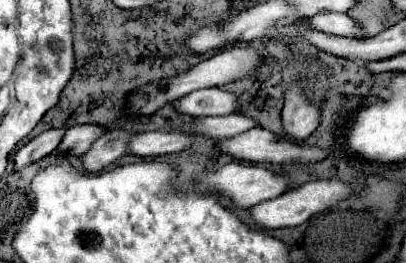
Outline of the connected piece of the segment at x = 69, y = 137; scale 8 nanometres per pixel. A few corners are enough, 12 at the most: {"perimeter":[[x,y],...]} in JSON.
{"perimeter":[[68,128],[58,150],[86,154],[108,130]]}

